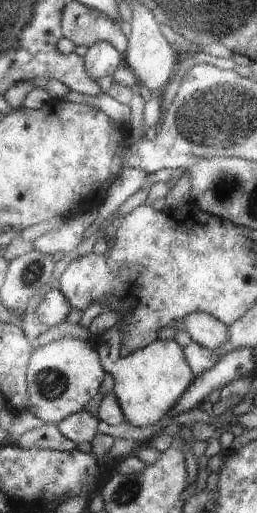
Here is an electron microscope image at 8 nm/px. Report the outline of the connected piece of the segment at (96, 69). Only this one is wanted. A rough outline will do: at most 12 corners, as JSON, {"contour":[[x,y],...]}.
{"contour":[[106,41],[84,57],[87,75],[98,82],[114,76],[125,54]]}

